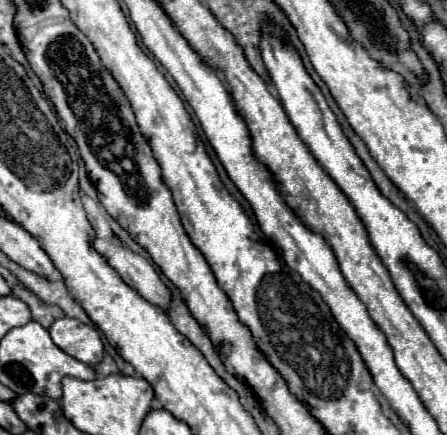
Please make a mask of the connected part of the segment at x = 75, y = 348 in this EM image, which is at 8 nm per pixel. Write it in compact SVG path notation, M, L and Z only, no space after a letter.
M56 319L50 327L50 337L64 353L82 363L98 365L104 359L104 343L100 333L92 325L86 325L78 319Z

